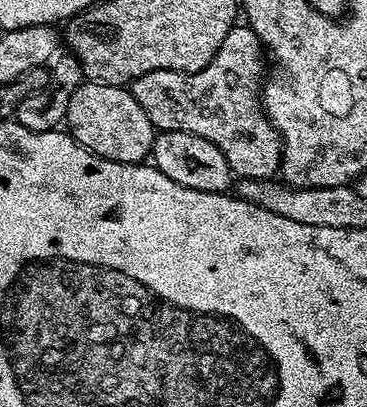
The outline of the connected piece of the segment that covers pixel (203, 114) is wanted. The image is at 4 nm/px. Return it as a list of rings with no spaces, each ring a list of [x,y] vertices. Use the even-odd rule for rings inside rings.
[[[236,24],[229,32],[229,36],[225,36],[221,48],[217,48],[217,56],[213,56],[213,60],[209,60],[209,64],[205,64],[201,72],[192,74],[176,70],[145,72],[145,76],[137,76],[137,80],[129,84],[129,89],[133,100],[141,104],[145,116],[149,116],[156,131],[180,130],[193,132],[193,136],[205,136],[205,140],[221,148],[221,156],[225,156],[236,179],[274,179],[280,173],[283,164],[283,141],[279,138],[275,125],[263,113],[261,105],[261,79],[265,74],[263,58],[265,59],[264,48],[250,26]]]

